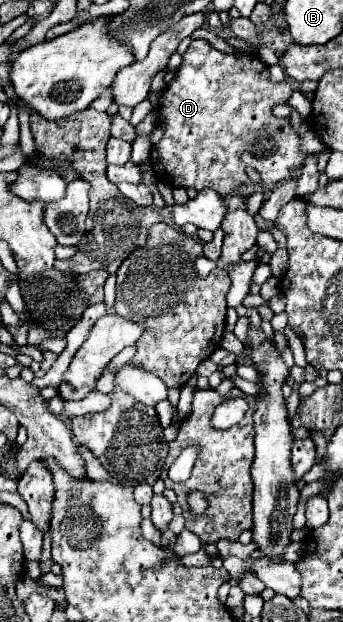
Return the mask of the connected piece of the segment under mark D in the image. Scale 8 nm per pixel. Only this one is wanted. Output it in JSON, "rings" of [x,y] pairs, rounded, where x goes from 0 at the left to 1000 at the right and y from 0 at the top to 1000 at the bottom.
{"rings":[[[563,63],[534,88],[534,105],[516,114],[516,124],[499,137],[481,143],[481,156],[464,169],[469,198],[481,201],[475,223],[449,233],[437,249],[440,270],[452,285],[481,291],[487,297],[510,301],[563,301],[574,307],[586,304],[621,304],[644,314],[673,314],[691,307],[703,294],[720,297],[720,314],[743,310],[738,291],[720,285],[714,268],[732,265],[755,275],[773,310],[790,307],[813,291],[831,291],[854,285],[872,268],[883,265],[883,256],[895,249],[878,249],[872,243],[872,217],[848,204],[843,191],[802,188],[790,182],[796,169],[837,166],[854,150],[854,140],[843,133],[790,133],[784,130],[784,108],[755,98],[749,88],[720,85],[644,85],[609,66],[598,63]]]}

